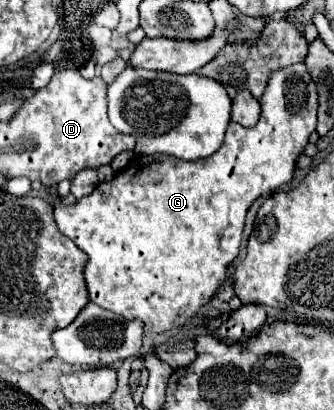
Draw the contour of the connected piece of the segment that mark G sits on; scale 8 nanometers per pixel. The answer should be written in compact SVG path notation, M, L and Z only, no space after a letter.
M296 63L272 71L260 105L262 115L258 125L246 129L230 123L222 147L208 159L184 161L172 159L172 155L136 155L110 183L100 183L90 195L72 205L54 207L54 219L60 233L72 239L88 255L84 275L90 301L126 319L144 321L146 335L184 325L210 301L226 277L228 263L238 257L248 207L260 195L290 183L296 159L308 145L310 133L316 129L318 91L306 65Z

